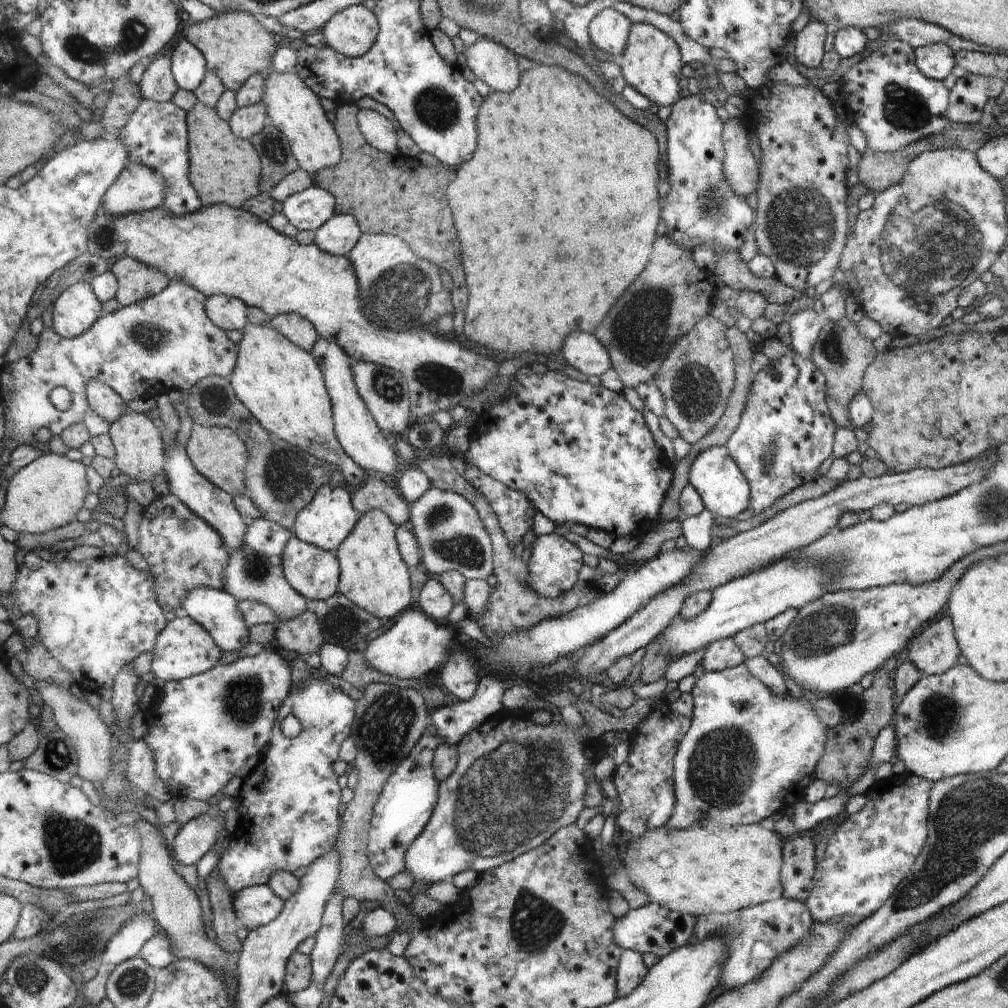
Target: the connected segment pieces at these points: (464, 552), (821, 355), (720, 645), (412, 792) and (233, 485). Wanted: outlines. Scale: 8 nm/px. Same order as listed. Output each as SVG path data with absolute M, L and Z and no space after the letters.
M435 487L413 503L410 530L421 552L421 567L431 574L458 570L465 580L487 579L493 574L490 536L481 524L476 508L460 494Z
M846 316L836 324L823 321L811 360L812 364L824 374L828 381L826 388L827 408L832 421L836 422L837 428L852 428L849 405L853 402L854 396L860 393L864 387L865 372L876 357L877 350L873 341L860 334L857 324L850 322Z
M729 637L708 645L701 663L704 671L722 671L742 665L744 660L740 648Z
M430 732L424 733L409 757L398 764L373 809L366 856L369 856L373 872L381 880L387 881L404 871L406 850L418 839L433 817L434 808L440 799L440 781L433 771L434 752L439 744Z
M195 424L187 450L194 467L221 490L232 494L234 498L247 493L246 464L249 464L249 452L246 442L232 428Z

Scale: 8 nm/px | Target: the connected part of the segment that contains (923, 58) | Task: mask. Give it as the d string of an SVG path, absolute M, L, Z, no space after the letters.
M946 43L918 47L917 64L931 80L943 81L956 67L956 55Z

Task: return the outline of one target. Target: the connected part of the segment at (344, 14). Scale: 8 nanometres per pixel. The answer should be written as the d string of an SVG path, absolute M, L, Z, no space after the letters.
M362 4L338 12L322 28L327 47L346 57L362 57L377 41L380 25L376 14Z

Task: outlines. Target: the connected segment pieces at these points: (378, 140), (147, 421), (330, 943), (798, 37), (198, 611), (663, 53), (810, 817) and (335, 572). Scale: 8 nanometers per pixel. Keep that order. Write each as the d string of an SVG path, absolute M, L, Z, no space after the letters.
M362 108L357 115L358 126L362 136L374 149L389 154L396 154L396 132L392 122L374 110Z
M140 410L131 411L122 420L118 420L109 427L117 447L117 464L122 473L134 478L137 482L152 482L152 484L160 474L165 473L166 444L164 444L161 429L154 424L152 418L148 418Z
M334 892L330 896L321 919L321 928L318 928L318 933L314 936L315 944L310 958L312 982L316 984L326 982L342 954L346 927L342 915L344 900L344 894L340 892Z
M810 19L808 24L795 35L796 61L808 68L821 66L824 57L824 42L829 27L824 22Z
M202 586L190 592L190 596L184 600L182 612L208 629L214 640L220 644L220 648L224 648L225 653L236 652L236 650L243 650L249 642L249 626L246 624L239 602L236 596L226 590Z
M634 24L629 32L629 42L626 44L625 51L622 54L622 64L620 64L622 76L626 85L637 90L644 95L650 102L657 104L658 107L672 106L680 98L680 70L682 70L682 60L678 52L677 42L668 34L661 32L650 24Z
M840 789L838 796L830 799L824 798L816 803L801 801L793 805L794 814L791 818L796 832L811 834L818 824L827 821L835 815L845 814L846 805L852 795Z
M293 536L288 540L288 544L284 548L282 569L288 584L308 601L326 601L338 594L340 570L337 556L334 553L317 548L312 544L307 544L305 541Z

